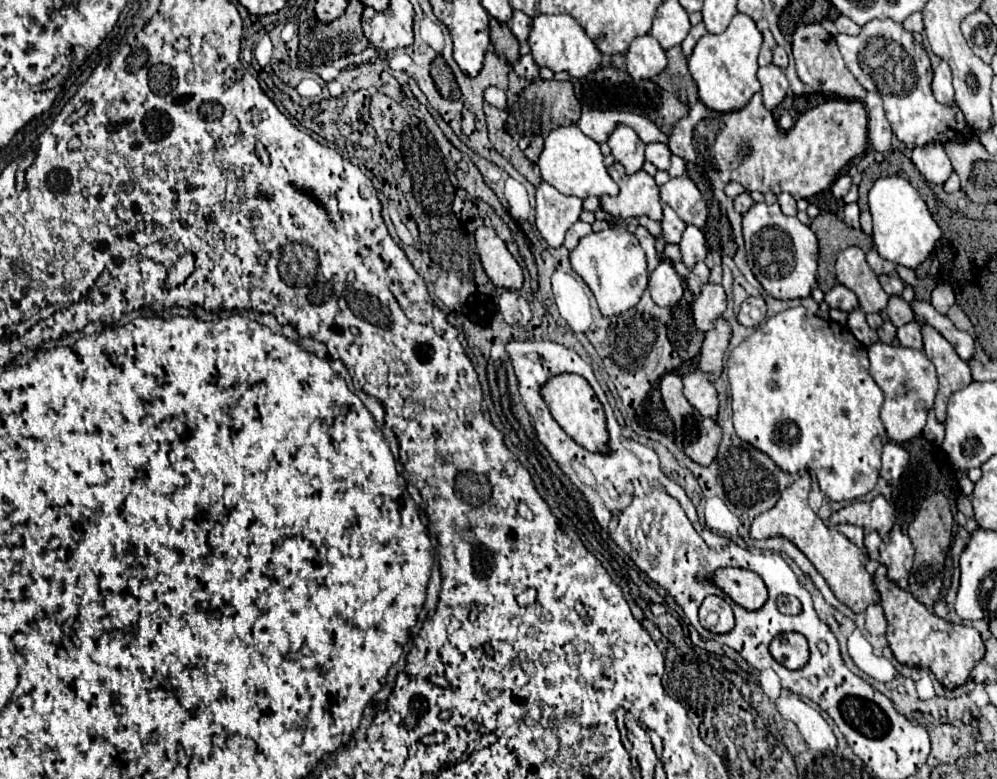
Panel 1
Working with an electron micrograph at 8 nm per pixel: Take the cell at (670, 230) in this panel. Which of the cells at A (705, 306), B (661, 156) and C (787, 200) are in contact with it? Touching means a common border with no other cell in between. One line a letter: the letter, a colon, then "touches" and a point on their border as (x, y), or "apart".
A: apart
B: apart
C: apart

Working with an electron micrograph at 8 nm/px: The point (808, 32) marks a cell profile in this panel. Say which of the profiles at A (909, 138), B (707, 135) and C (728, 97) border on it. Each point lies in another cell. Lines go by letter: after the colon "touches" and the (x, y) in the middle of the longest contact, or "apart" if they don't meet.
A: touches (847, 67)
B: touches (843, 99)
C: apart

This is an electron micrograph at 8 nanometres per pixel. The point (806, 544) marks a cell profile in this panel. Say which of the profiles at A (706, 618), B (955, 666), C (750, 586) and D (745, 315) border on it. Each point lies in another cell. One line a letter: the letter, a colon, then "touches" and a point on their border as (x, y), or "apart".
A: apart
B: touches (876, 588)
C: apart
D: apart

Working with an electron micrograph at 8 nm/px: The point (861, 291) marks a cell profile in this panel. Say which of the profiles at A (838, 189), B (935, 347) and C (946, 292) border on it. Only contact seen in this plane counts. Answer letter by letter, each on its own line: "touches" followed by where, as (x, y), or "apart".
A: apart
B: apart
C: apart

